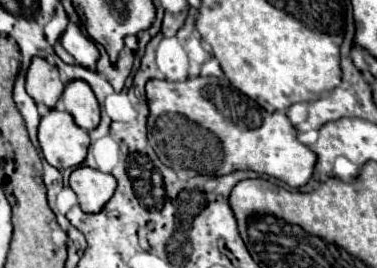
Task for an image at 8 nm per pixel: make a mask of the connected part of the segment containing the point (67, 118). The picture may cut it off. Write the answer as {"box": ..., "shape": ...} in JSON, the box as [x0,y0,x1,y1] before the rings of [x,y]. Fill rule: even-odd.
{"box":[39,109,89,169],"shape":[[[51,109],[41,117],[39,145],[45,161],[55,169],[79,167],[87,155],[89,133],[79,129],[67,111]]]}

